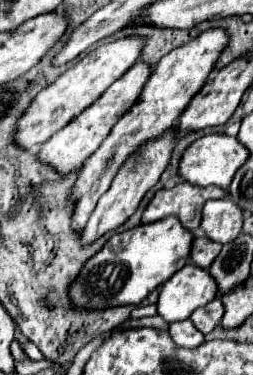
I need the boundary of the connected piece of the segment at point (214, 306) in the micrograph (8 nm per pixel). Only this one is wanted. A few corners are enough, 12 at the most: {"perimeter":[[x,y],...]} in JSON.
{"perimeter":[[219,298],[191,314],[191,322],[207,336],[221,322]]}

